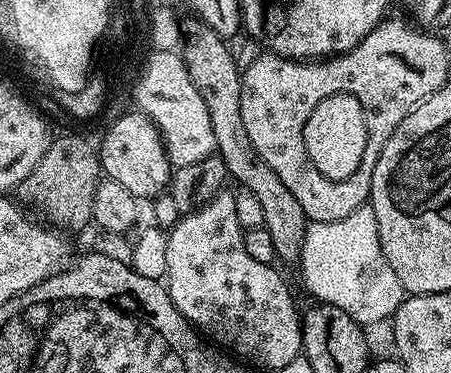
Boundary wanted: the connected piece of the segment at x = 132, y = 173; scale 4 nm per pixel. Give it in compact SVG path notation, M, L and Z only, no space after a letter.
M131 109L128 115L115 119L111 128L97 143L97 154L102 174L117 181L124 189L129 189L140 201L154 200L168 190L173 168L163 148L163 138L153 125L150 117L138 109Z

